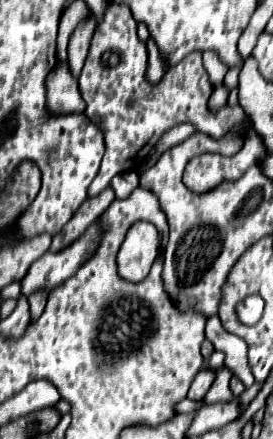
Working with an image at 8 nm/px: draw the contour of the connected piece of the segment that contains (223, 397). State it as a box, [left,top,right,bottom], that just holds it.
[203,369,233,405]

